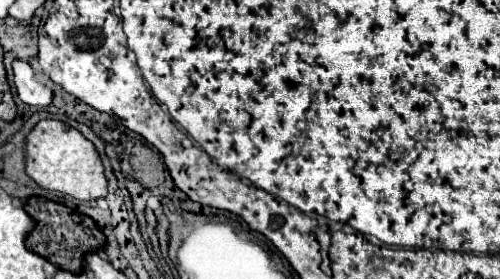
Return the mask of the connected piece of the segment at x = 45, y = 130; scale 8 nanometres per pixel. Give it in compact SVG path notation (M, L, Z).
M42 119L26 137L26 161L24 171L42 189L60 191L80 201L100 199L106 193L106 177L100 155L94 145L82 137L82 133L62 121Z

